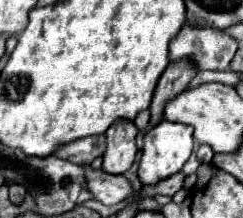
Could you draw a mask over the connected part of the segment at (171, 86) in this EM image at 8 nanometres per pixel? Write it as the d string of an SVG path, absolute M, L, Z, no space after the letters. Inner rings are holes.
M179 61L173 63L165 69L165 73L159 77L153 101L151 101L151 121L149 127L145 131L139 131L137 135L137 149L143 149L143 135L153 129L161 119L163 119L163 109L165 109L165 101L169 101L169 97L177 97L177 93L181 93L181 89L185 89L185 85L195 77L195 67L191 61Z

